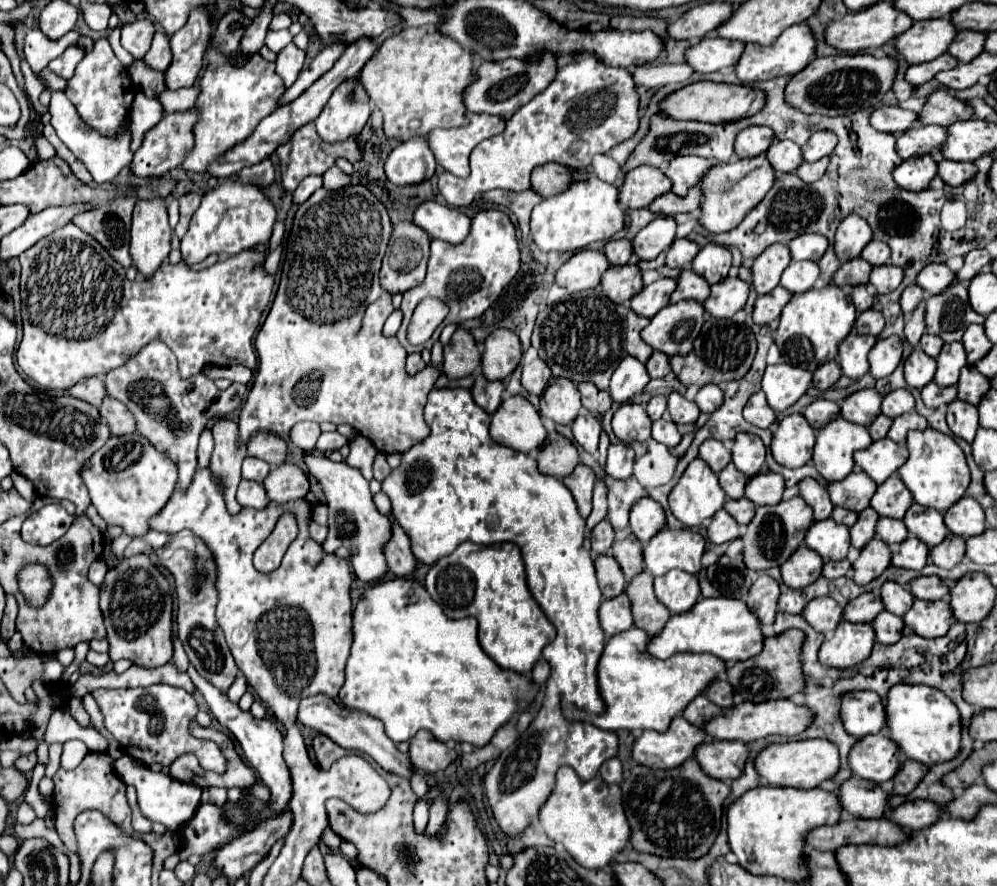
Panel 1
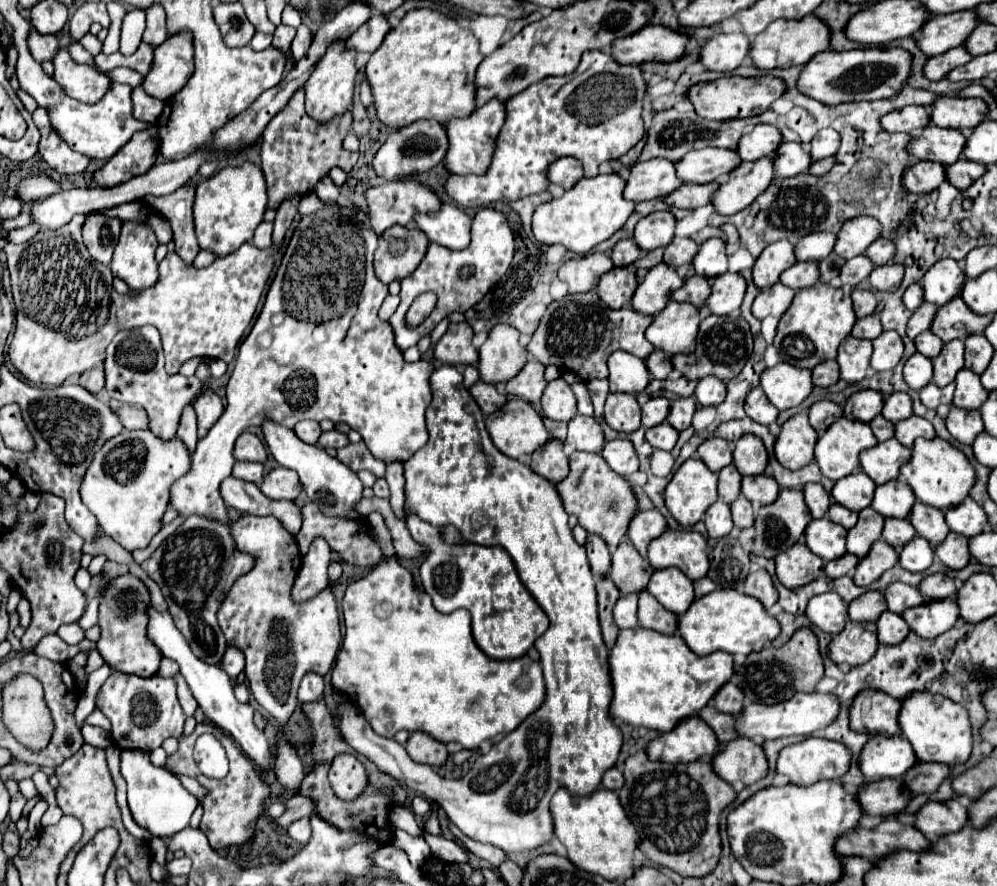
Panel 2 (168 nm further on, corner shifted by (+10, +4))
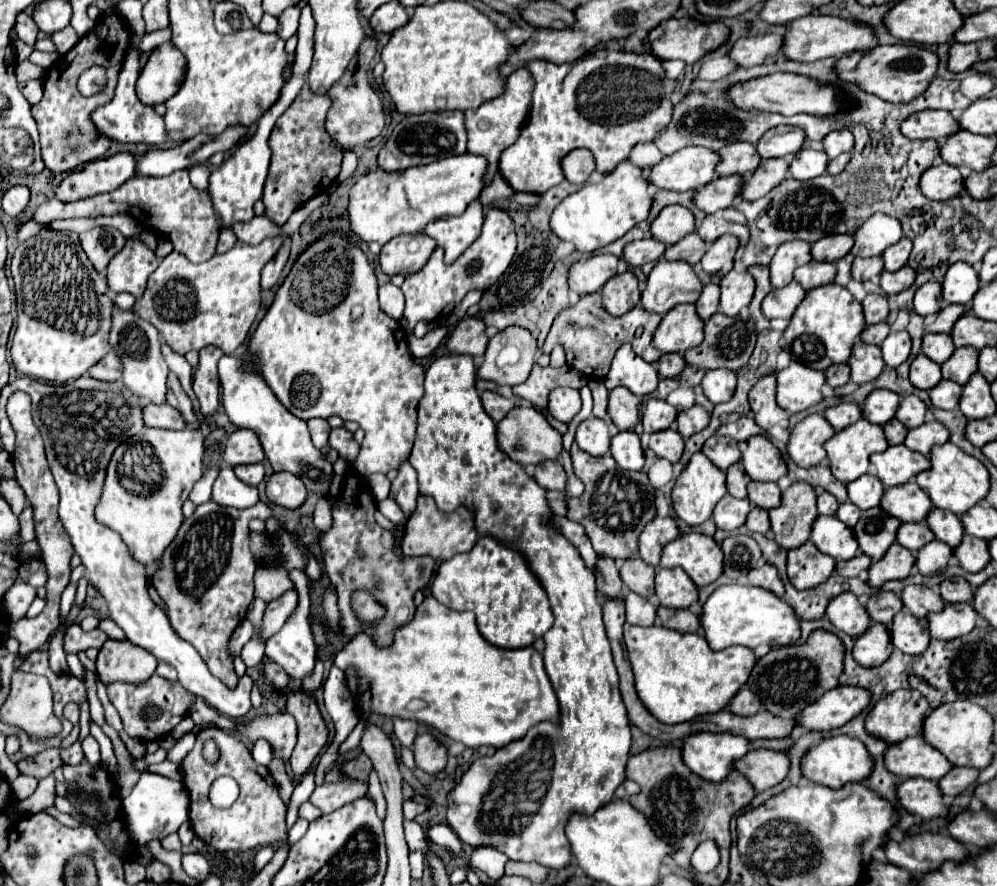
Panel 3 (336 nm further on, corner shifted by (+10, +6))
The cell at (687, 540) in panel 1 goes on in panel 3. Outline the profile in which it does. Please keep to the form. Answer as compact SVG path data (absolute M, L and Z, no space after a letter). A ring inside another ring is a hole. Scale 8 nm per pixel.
M682 533L662 549L660 567L682 567L698 587L704 587L722 575L722 549L708 535Z

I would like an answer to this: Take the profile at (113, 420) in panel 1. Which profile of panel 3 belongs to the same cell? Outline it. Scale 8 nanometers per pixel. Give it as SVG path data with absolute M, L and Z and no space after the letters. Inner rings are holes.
M144 405L142 417L146 427L158 427L158 429L184 429L186 423L180 417L180 413L170 405Z

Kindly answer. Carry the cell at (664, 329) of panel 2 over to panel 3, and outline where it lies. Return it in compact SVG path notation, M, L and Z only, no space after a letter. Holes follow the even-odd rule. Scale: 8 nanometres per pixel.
M676 305L662 317L654 333L654 347L662 353L684 353L700 345L704 339L704 323L694 305Z

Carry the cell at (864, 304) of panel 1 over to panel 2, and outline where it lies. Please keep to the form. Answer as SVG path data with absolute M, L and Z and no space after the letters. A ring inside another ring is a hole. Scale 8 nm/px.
M860 289L852 291L852 301L854 301L854 311L858 319L872 315L878 305L876 295L872 295L872 291L860 291Z

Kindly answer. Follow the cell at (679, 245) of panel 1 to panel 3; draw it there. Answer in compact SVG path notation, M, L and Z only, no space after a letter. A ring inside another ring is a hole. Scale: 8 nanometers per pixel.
M690 233L688 237L680 239L678 243L666 247L664 257L668 261L686 261L690 265L696 265L702 259L704 251L706 251L706 243L698 235Z

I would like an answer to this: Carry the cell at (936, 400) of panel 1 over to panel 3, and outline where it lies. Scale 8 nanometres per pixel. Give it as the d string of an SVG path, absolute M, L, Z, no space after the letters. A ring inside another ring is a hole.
M942 379L936 387L932 387L930 391L930 401L934 407L940 407L940 409L954 409L958 405L958 399L960 399L960 393L962 393L962 387L954 381L946 381Z

